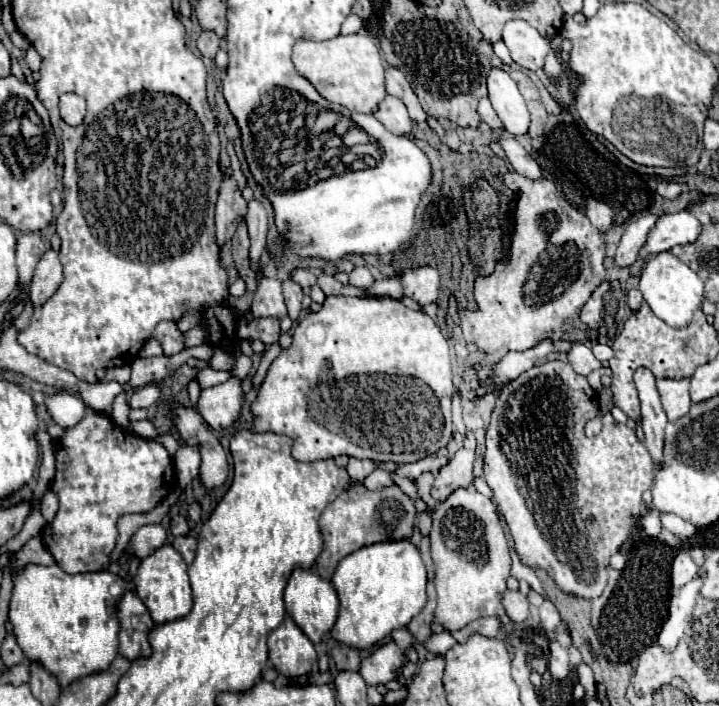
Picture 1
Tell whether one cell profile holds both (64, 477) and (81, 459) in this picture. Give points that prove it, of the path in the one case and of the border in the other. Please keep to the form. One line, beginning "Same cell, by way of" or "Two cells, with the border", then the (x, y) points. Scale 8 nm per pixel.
Same cell, by way of (73, 467)

